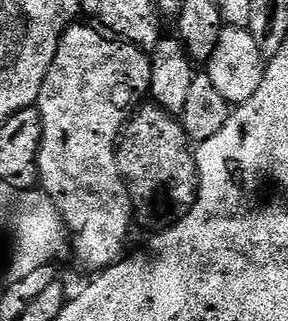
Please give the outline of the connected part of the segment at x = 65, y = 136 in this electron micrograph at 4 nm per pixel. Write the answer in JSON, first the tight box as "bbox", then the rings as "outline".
{"bbox":[36,24,152,272],"outline":[[[75,24],[62,33],[56,56],[40,88],[36,109],[42,117],[42,143],[36,178],[42,181],[41,189],[55,202],[64,224],[70,230],[73,257],[95,266],[95,271],[101,272],[123,257],[122,249],[130,234],[131,201],[117,168],[115,149],[123,127],[139,103],[150,93],[152,64],[149,53],[139,46],[107,36],[101,29],[90,26]]]}

